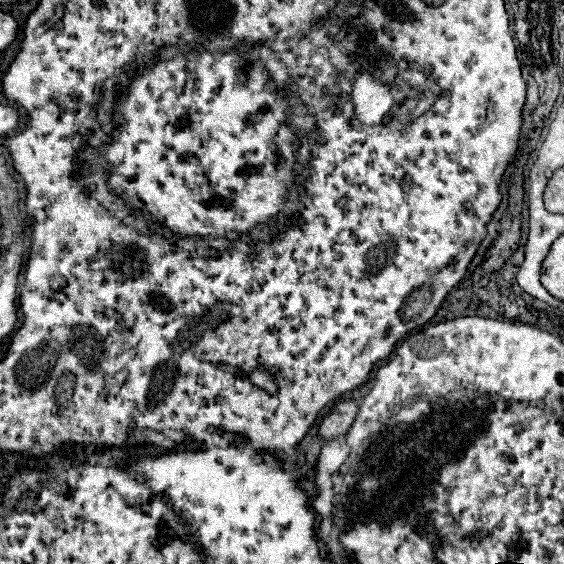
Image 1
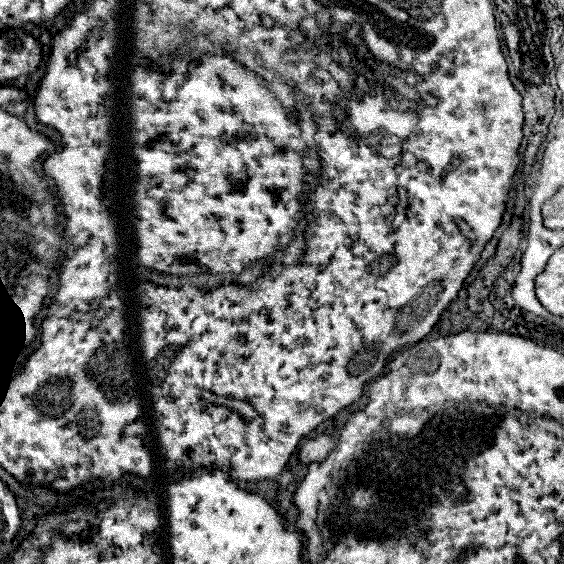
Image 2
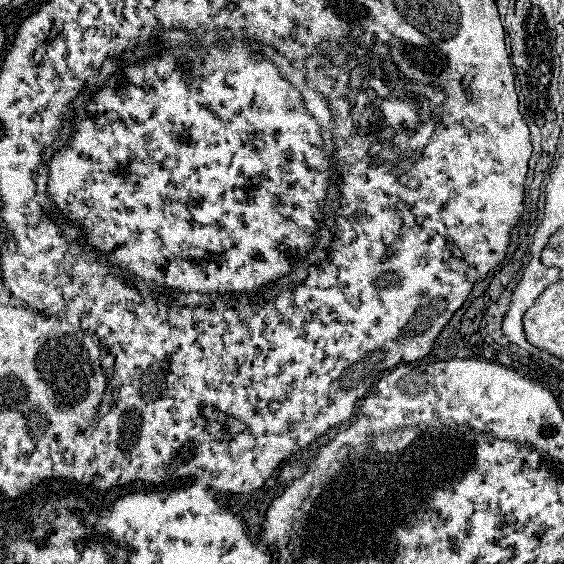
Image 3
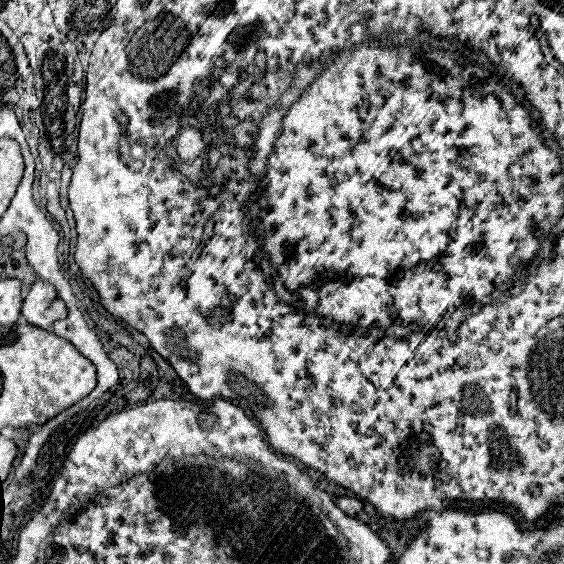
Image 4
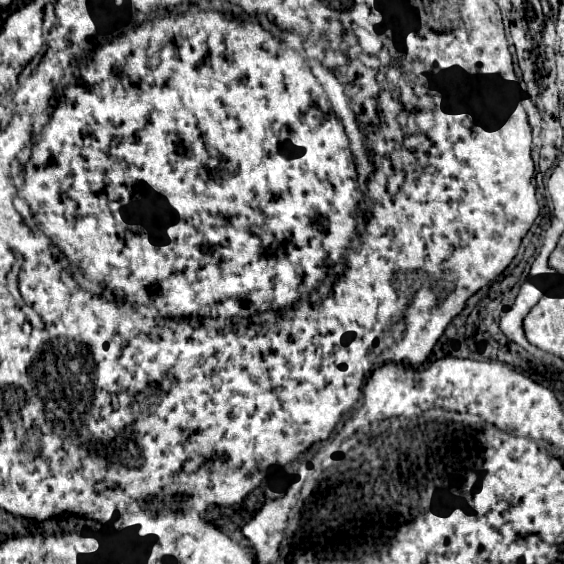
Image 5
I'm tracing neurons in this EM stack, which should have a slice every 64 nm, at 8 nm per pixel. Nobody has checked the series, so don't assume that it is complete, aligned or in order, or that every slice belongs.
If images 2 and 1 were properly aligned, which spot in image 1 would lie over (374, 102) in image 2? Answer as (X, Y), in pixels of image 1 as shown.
(386, 84)

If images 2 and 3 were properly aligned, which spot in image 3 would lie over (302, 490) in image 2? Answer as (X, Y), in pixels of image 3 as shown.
(283, 503)

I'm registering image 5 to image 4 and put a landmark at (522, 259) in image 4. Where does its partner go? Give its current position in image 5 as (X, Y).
(87, 253)

